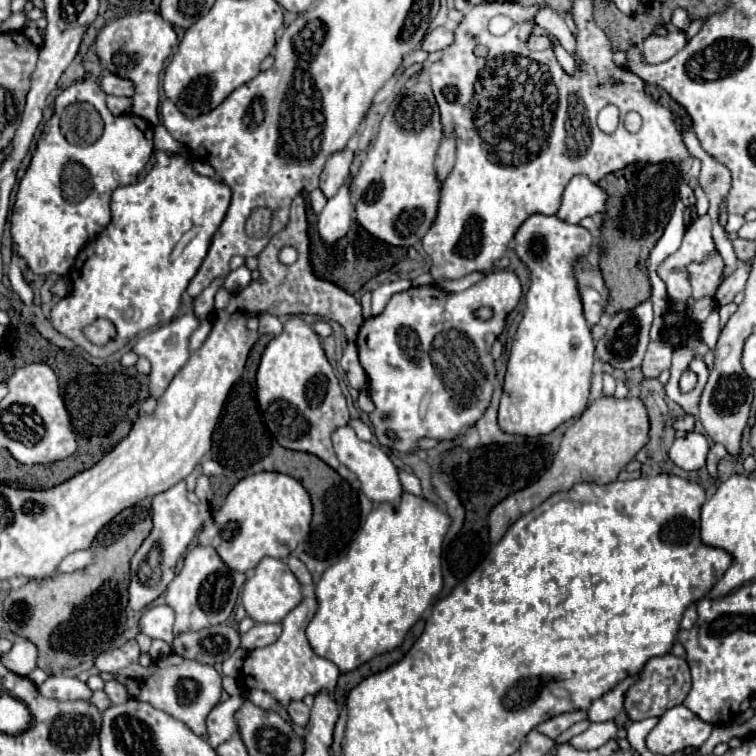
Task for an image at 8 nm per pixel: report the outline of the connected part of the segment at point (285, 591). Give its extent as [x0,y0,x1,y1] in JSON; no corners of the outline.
[242,558,302,622]

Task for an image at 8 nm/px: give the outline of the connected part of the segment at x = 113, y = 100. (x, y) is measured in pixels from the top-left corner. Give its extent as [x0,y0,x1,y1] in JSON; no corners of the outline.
[108,96,132,116]

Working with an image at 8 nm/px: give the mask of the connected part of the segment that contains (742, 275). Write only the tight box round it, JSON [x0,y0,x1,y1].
[716,264,748,306]

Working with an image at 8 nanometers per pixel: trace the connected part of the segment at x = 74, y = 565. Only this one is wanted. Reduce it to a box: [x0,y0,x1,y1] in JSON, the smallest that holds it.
[60,550,92,572]

